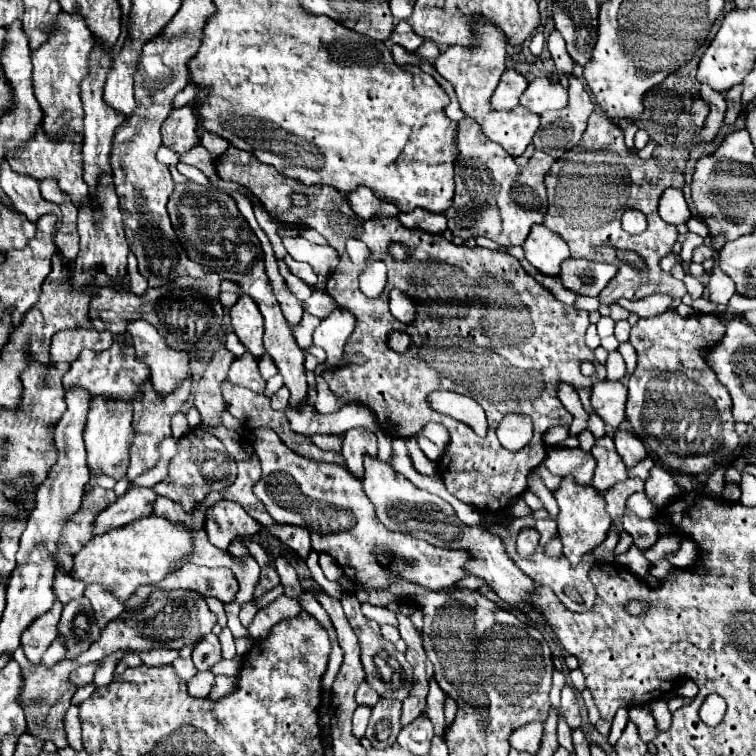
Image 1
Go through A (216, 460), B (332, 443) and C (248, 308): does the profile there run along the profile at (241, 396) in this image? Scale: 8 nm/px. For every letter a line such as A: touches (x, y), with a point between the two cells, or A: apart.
A: apart
B: touches (323, 449)
C: apart

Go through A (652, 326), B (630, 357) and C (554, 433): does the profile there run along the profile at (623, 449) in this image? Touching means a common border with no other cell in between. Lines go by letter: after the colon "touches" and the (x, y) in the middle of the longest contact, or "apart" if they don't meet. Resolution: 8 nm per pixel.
A: touches (642, 442)
B: apart
C: apart

